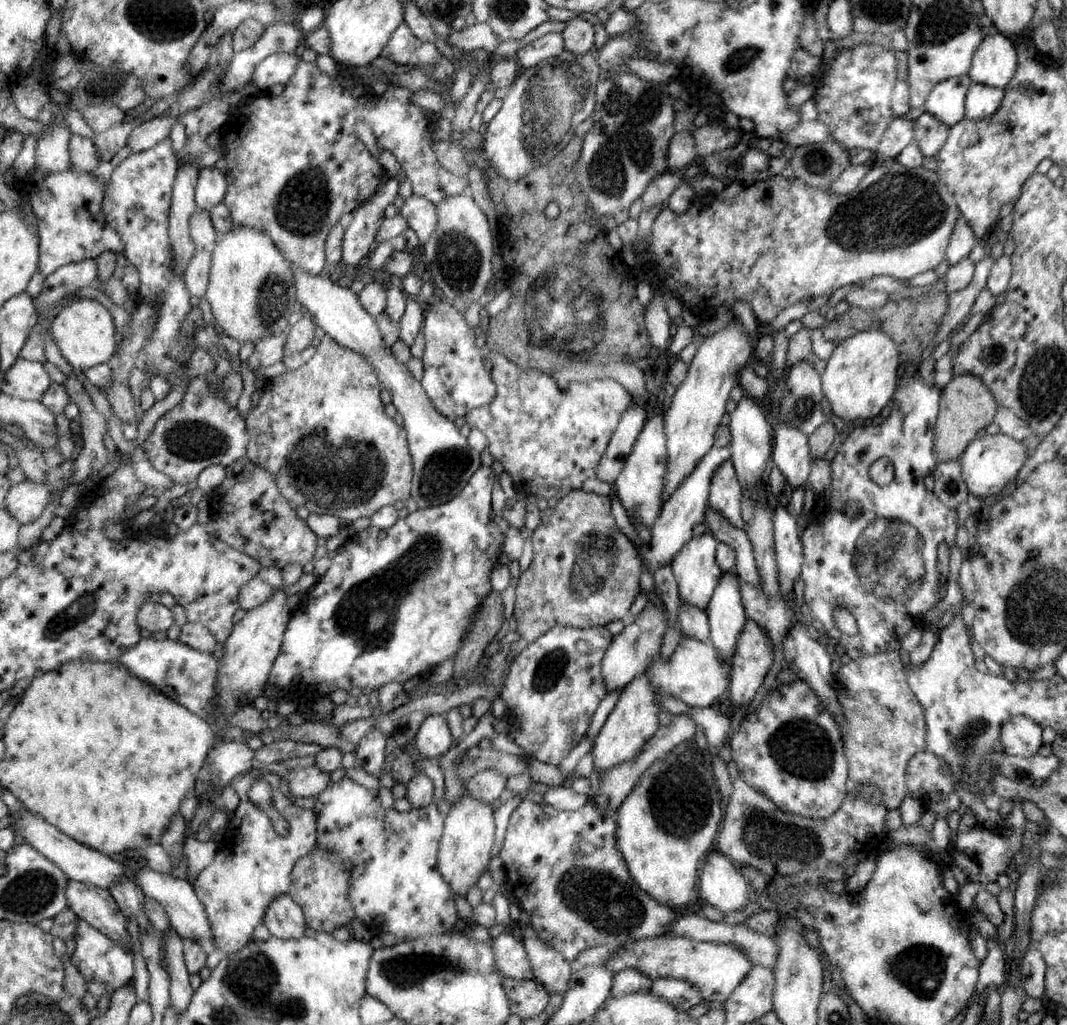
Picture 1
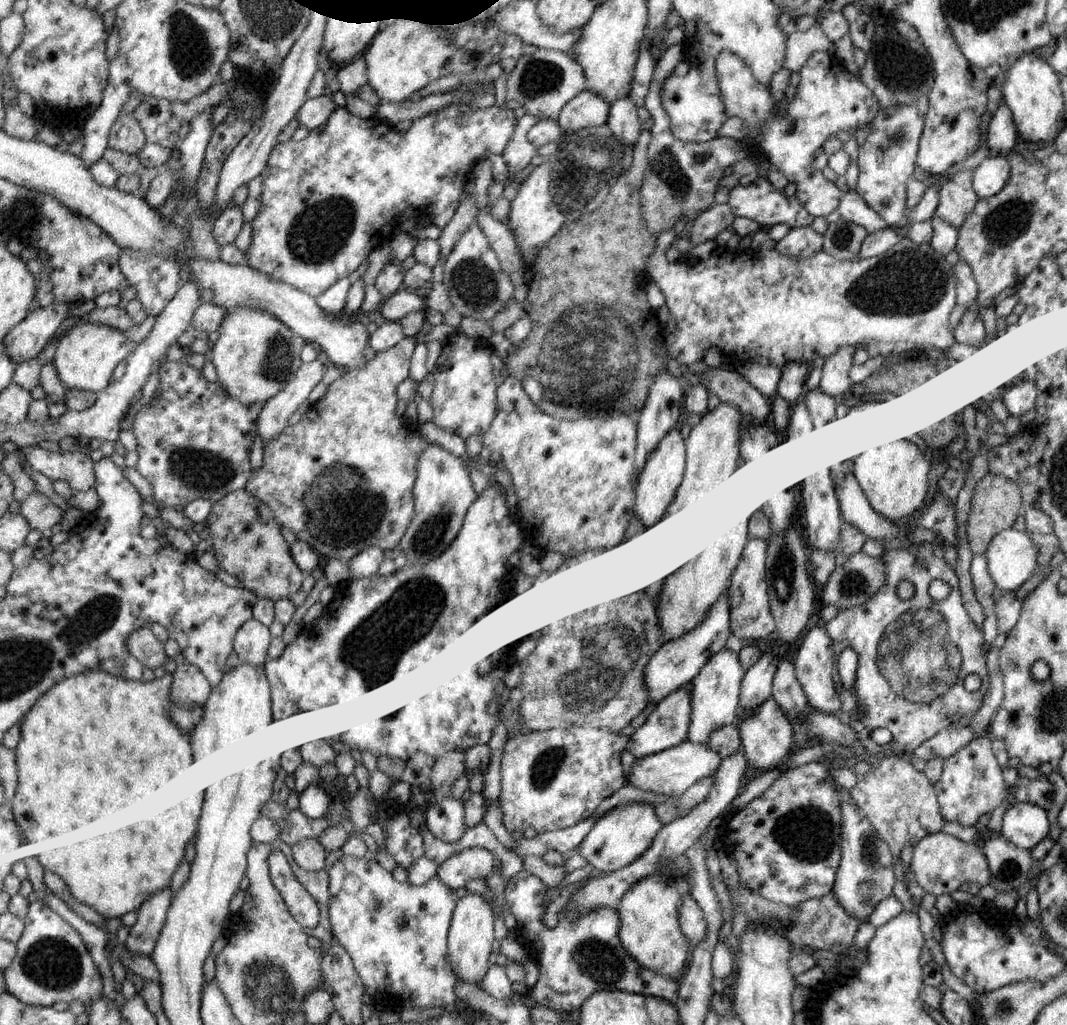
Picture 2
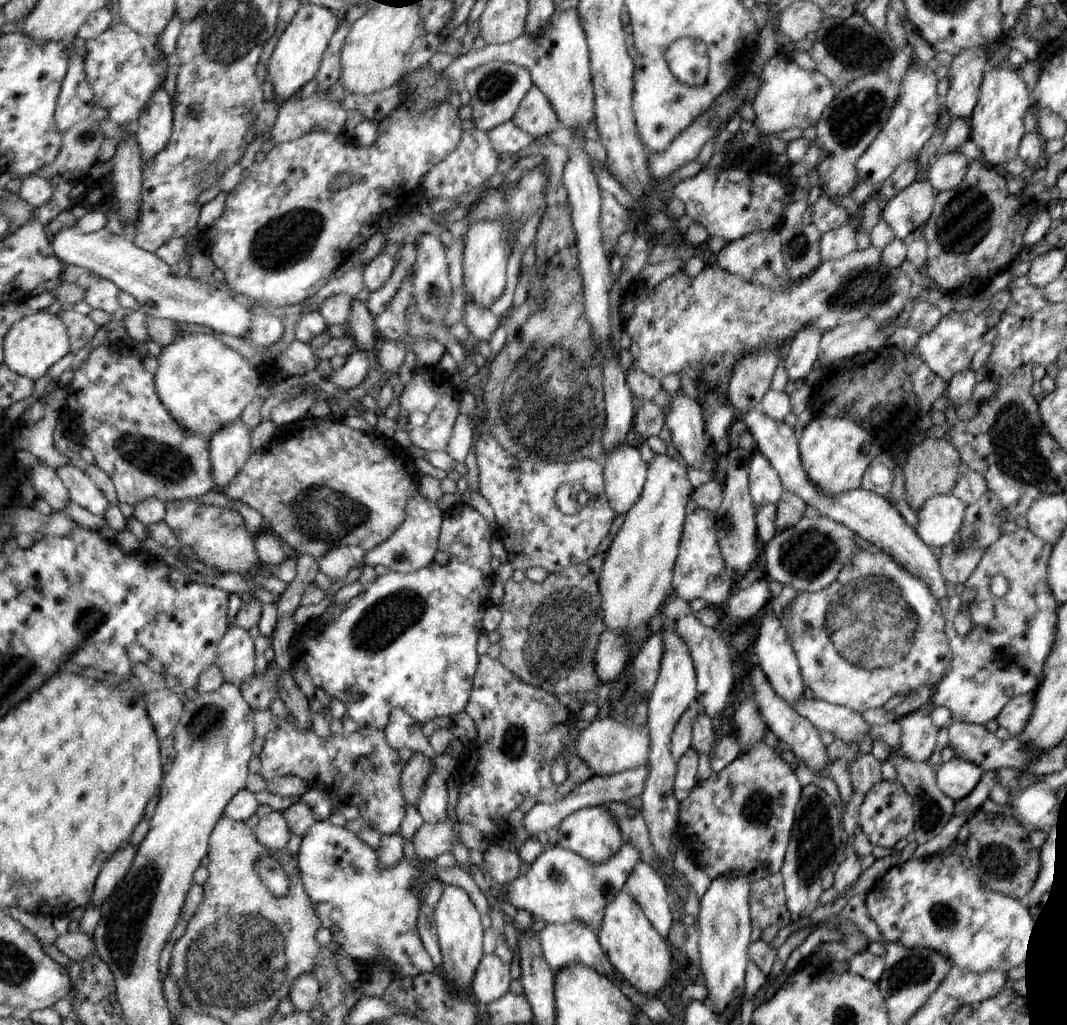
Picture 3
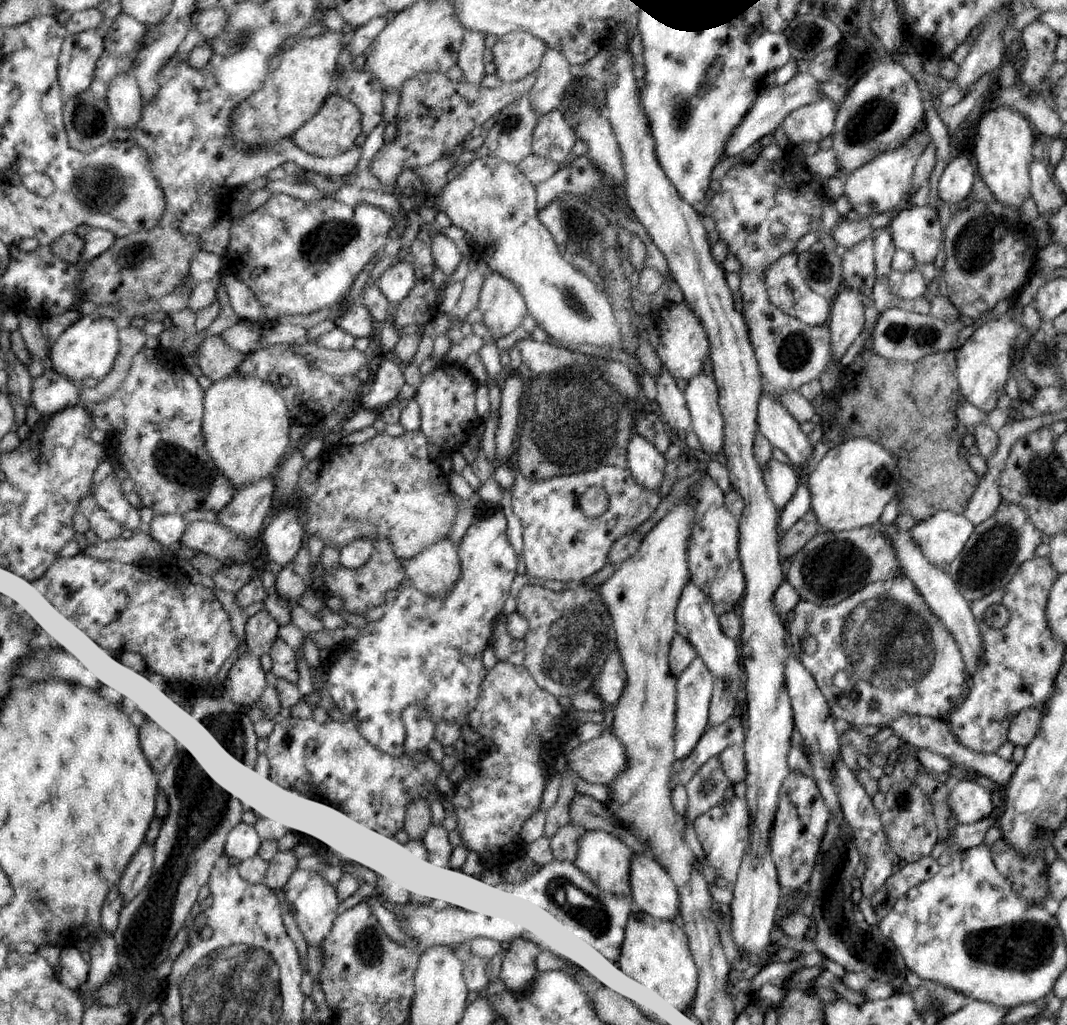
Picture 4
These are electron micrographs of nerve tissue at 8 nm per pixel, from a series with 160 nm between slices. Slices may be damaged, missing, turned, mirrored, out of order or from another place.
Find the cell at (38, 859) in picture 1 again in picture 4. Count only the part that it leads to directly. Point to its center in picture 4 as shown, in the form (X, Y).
(27, 1002)

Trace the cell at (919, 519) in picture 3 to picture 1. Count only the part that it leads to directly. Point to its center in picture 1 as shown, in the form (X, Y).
(986, 465)

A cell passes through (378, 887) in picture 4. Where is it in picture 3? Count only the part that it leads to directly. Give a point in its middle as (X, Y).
(433, 839)

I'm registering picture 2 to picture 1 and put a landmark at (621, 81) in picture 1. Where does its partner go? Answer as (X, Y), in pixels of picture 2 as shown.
(666, 142)

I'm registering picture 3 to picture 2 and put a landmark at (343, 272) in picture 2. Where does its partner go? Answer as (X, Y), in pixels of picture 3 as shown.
(301, 290)

